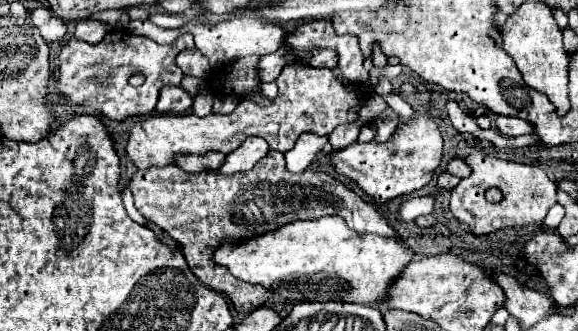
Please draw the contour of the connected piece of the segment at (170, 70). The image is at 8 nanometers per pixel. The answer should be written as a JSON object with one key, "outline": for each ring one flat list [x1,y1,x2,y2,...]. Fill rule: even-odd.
{"outline":[[126,29,106,33,98,45,72,37,60,51,60,77,56,87,68,103,88,105,108,119,126,121,128,117,144,117,154,111,162,85,180,85,182,75,174,59,188,47,192,47,191,33,178,37,172,45,158,45,150,37,130,35],[134,73,144,75,140,87,128,83]]}

